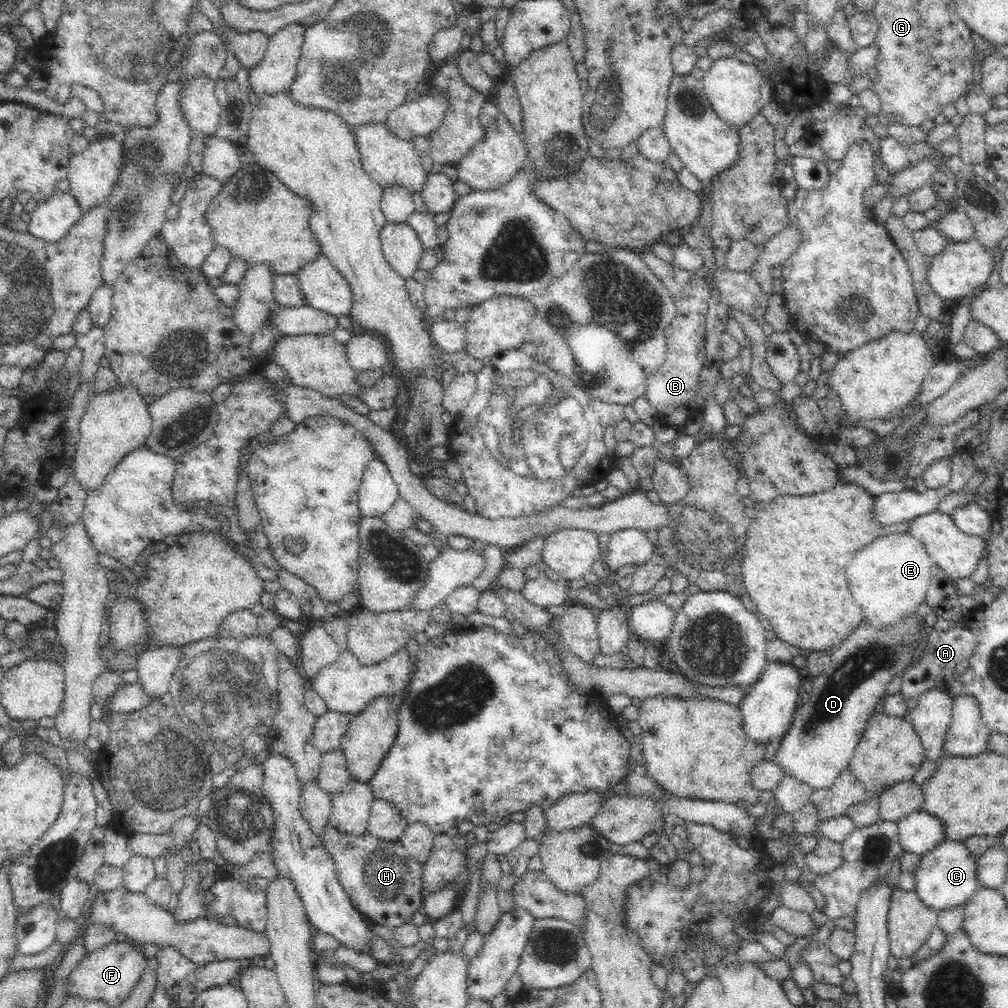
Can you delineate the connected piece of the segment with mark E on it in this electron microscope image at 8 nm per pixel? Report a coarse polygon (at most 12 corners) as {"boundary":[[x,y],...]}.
{"boundary":[[908,532],[854,554],[864,622],[894,626],[927,598],[933,560]]}

